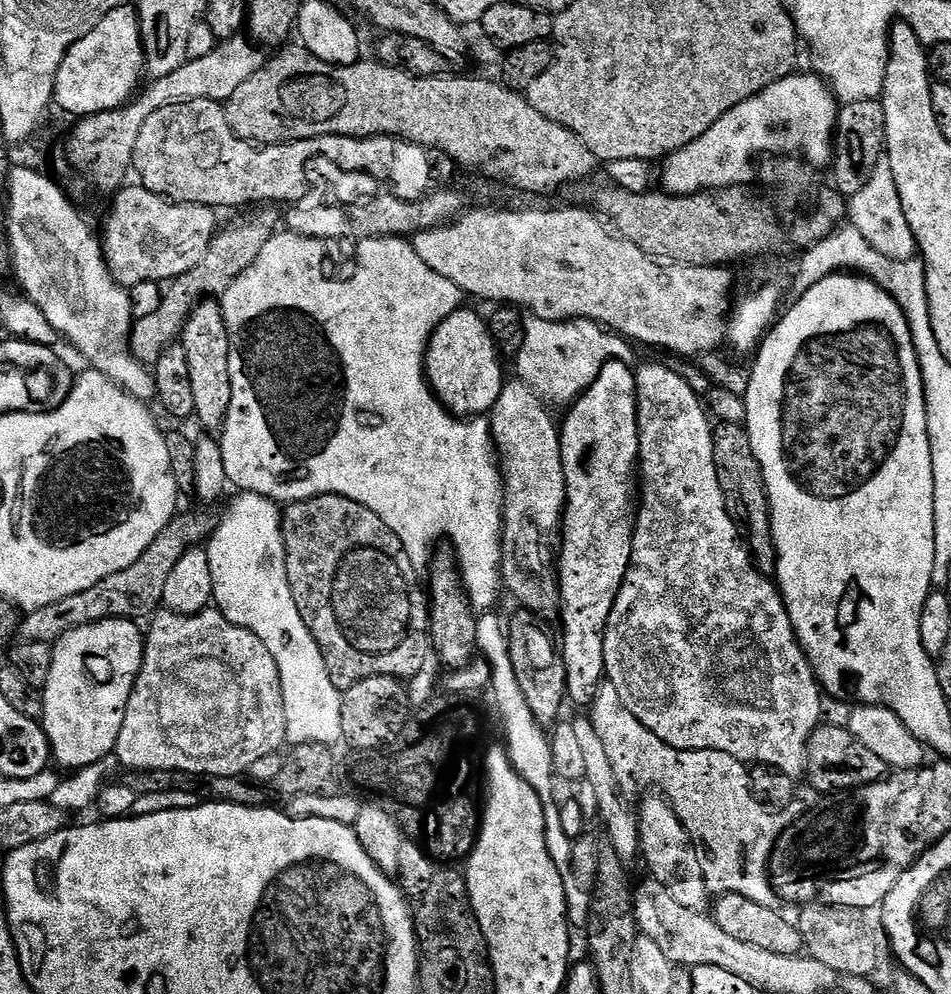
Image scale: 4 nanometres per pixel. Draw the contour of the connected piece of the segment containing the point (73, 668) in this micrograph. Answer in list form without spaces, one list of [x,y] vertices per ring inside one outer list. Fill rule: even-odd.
[[[99,620],[97,624],[70,630],[56,641],[52,649],[52,665],[42,689],[44,720],[42,727],[48,736],[50,756],[68,770],[90,767],[116,751],[118,734],[122,730],[124,711],[136,685],[144,661],[145,633],[134,620]]]

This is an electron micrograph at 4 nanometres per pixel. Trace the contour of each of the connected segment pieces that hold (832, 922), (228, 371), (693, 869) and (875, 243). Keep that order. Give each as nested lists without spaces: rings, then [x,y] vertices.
[[[823,902],[805,905],[796,925],[807,953],[842,976],[871,977],[890,945],[884,924],[883,905],[872,907],[832,907]]]
[[[205,298],[191,309],[184,324],[182,343],[188,359],[189,380],[193,387],[195,419],[208,428],[219,429],[233,406],[234,369],[228,365],[228,330],[224,327],[224,309],[215,299]]]
[[[652,800],[644,801],[640,806],[638,831],[639,855],[648,863],[649,875],[664,885],[670,896],[684,908],[705,911],[712,896],[704,877],[704,869],[700,864],[697,847],[689,837],[689,832],[681,826],[681,820],[673,812],[672,805],[668,802],[655,804]]]
[[[882,158],[875,164],[862,190],[849,199],[848,220],[851,227],[856,228],[878,253],[896,261],[915,259],[918,245],[902,210],[901,195],[898,194],[893,168],[887,158]]]

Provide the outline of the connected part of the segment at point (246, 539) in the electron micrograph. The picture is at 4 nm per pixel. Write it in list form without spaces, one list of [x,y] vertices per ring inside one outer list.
[[[243,492],[236,496],[232,502],[232,513],[226,513],[220,524],[217,523],[206,544],[213,603],[228,621],[250,630],[270,650],[278,666],[280,683],[283,686],[284,717],[287,724],[285,739],[294,746],[310,742],[336,746],[336,743],[341,743],[344,737],[341,716],[342,694],[333,683],[322,654],[316,650],[318,641],[304,632],[296,616],[296,610],[292,608],[293,601],[290,600],[290,590],[286,584],[286,569],[283,567],[282,548],[278,538],[281,509],[275,501],[253,492]]]

